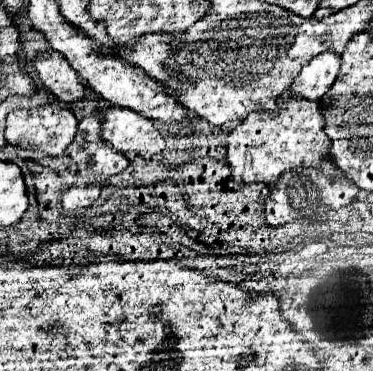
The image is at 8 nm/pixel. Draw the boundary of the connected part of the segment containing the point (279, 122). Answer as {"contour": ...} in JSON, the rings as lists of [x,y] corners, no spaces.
{"contour":[[[286,93],[278,99],[280,113],[250,113],[250,117],[228,135],[228,163],[236,183],[264,183],[274,185],[280,175],[300,167],[318,169],[322,159],[330,159],[330,139],[324,133],[324,117],[320,105],[298,99]]]}

